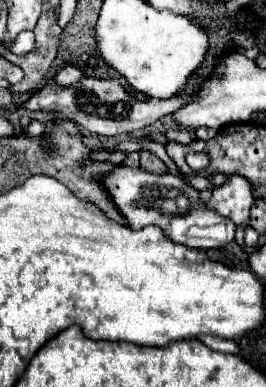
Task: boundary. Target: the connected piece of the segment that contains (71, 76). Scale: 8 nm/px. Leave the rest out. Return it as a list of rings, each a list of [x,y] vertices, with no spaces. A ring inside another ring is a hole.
[[[65,65],[59,73],[57,73],[57,77],[55,77],[55,81],[59,83],[59,85],[69,85],[69,83],[75,83],[75,81],[79,81],[79,79],[83,79],[85,75],[83,75],[83,71],[81,69],[77,69],[77,67],[73,67],[73,65]]]

